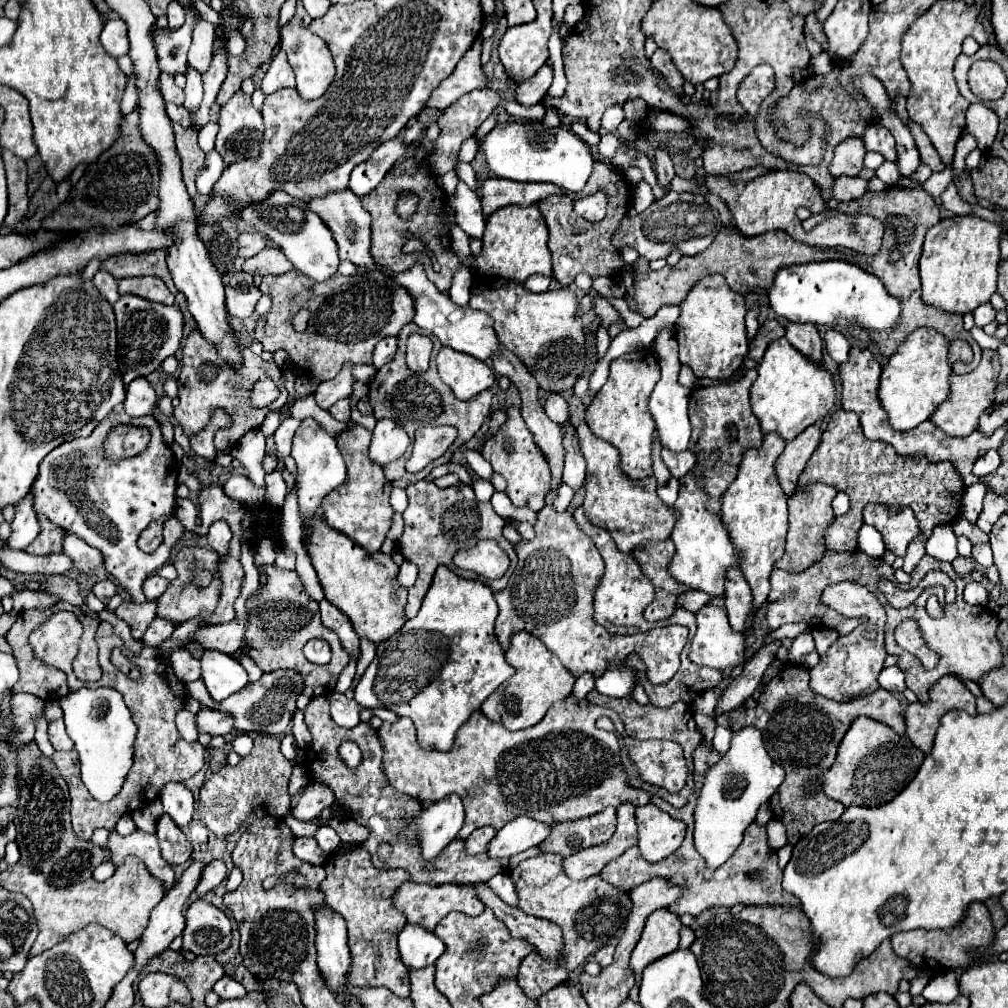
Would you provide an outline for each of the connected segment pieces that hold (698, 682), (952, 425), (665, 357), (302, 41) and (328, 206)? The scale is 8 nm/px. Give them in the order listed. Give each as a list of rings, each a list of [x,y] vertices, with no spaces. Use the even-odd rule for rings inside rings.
[[[686,644],[684,650],[682,650],[680,670],[666,684],[654,686],[646,680],[646,674],[642,670],[638,672],[638,684],[644,686],[644,690],[650,698],[650,704],[654,704],[658,708],[670,708],[678,700],[690,704],[700,694],[704,694],[708,688],[714,688],[722,680],[724,674],[720,670],[692,664],[688,660],[688,650],[690,650],[690,644]]]
[[[984,350],[982,352],[982,360],[980,360],[980,366],[970,372],[970,374],[964,374],[964,376],[958,376],[958,374],[952,374],[950,378],[950,394],[946,398],[946,402],[942,402],[942,406],[938,406],[938,410],[930,416],[930,420],[946,434],[950,436],[968,436],[976,430],[978,426],[978,418],[980,414],[992,406],[994,402],[994,386],[996,386],[996,378],[998,378],[998,372],[1000,372],[1000,362],[998,362],[998,352],[990,352],[990,350]]]
[[[674,328],[660,330],[658,336],[652,342],[652,350],[658,354],[660,364],[660,380],[650,396],[650,412],[656,420],[656,428],[660,432],[662,446],[670,448],[672,452],[684,452],[690,442],[690,420],[688,420],[688,388],[682,388],[678,384],[678,372],[680,372],[680,360],[678,360],[678,342],[674,338]]]
[[[292,18],[288,24],[280,26],[280,44],[278,46],[280,46],[280,50],[286,52],[288,64],[294,70],[298,94],[304,100],[320,98],[328,90],[328,86],[334,78],[334,62],[332,62],[332,54],[330,54],[326,42],[322,38],[318,38],[316,34],[312,34],[300,18]]]
[[[342,190],[338,194],[326,194],[326,198],[312,198],[308,202],[308,208],[316,212],[322,218],[322,222],[330,228],[330,232],[334,234],[340,260],[350,260],[358,268],[366,268],[366,270],[378,268],[374,266],[374,260],[370,256],[370,214],[362,208],[360,198],[354,192]]]

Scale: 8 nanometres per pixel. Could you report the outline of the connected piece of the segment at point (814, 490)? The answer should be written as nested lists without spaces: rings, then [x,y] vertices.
[[[810,482],[808,486],[800,486],[800,484],[796,486],[796,492],[788,498],[790,526],[786,536],[786,550],[784,550],[784,556],[774,564],[776,568],[788,570],[788,572],[802,572],[822,558],[826,550],[824,546],[826,528],[834,522],[834,512],[830,506],[834,496],[836,496],[836,490],[820,482]]]

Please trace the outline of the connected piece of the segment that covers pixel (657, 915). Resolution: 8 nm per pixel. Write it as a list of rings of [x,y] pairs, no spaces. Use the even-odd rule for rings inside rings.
[[[660,908],[648,916],[642,938],[636,944],[632,958],[630,958],[630,970],[632,970],[632,974],[636,974],[638,982],[640,982],[642,970],[650,962],[654,962],[678,948],[680,928],[682,928],[682,924],[680,924],[678,916],[668,912],[666,908]]]

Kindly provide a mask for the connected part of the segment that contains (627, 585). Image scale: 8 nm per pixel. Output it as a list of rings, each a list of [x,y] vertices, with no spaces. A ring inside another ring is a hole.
[[[582,506],[576,508],[574,520],[592,538],[592,542],[596,544],[596,548],[602,554],[604,564],[606,564],[606,570],[604,570],[604,576],[602,576],[600,586],[596,590],[596,600],[594,600],[598,624],[604,626],[610,634],[622,634],[622,636],[624,634],[646,632],[646,630],[652,630],[656,626],[666,626],[666,624],[684,624],[690,630],[688,640],[692,640],[694,638],[694,632],[696,632],[696,614],[692,614],[692,612],[688,612],[684,608],[678,608],[678,612],[674,612],[666,620],[660,620],[660,622],[648,622],[648,620],[644,620],[644,610],[654,600],[654,586],[652,586],[652,582],[642,574],[642,570],[638,568],[638,562],[630,554],[622,554],[616,548],[616,542],[610,538],[610,532],[608,530],[598,528],[598,526],[594,526],[594,524],[588,522],[588,518],[584,516]],[[626,626],[630,626],[630,628],[626,628]]]

